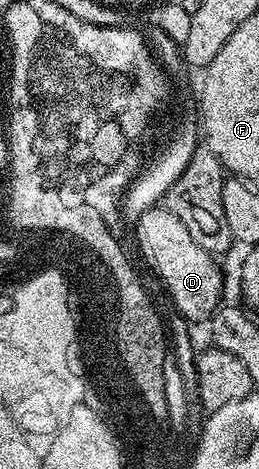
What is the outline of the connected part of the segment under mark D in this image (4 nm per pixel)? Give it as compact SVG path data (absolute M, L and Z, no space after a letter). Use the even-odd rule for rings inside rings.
M155 207L146 211L135 230L140 245L139 256L152 268L153 275L164 284L169 299L176 304L175 312L189 323L211 322L217 309L222 305L220 296L224 293L224 277L220 274L219 267L216 266L217 258L202 247L198 247L198 243L194 243L194 238L190 236L190 231L186 231L182 219L178 219L178 215L174 215L166 207Z

